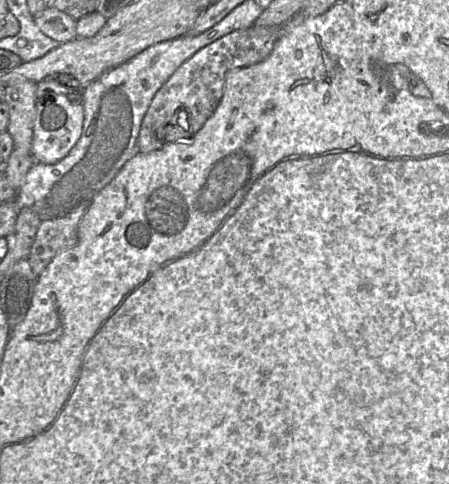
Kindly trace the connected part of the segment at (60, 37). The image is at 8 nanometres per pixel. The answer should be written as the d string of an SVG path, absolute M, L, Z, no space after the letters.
M46 7L40 16L34 17L34 23L49 38L66 43L77 37L76 20L53 7Z

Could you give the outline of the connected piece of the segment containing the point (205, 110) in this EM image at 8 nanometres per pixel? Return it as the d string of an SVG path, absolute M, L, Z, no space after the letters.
M286 24L271 27L252 25L236 30L200 49L182 63L154 95L141 123L137 151L148 153L167 143L191 138L217 108L223 96L226 74L231 69L248 67L266 59L285 30Z

